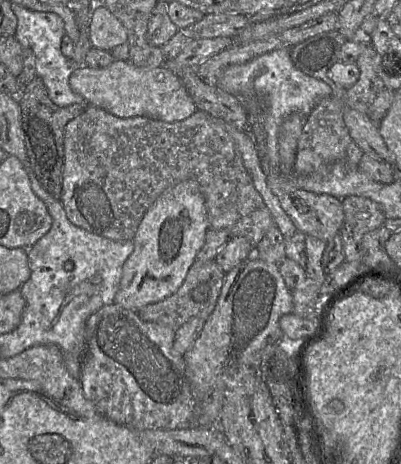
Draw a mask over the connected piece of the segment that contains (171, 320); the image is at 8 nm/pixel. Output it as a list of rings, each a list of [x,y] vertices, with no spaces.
[[[196,259],[176,293],[162,301],[146,305],[136,313],[143,321],[166,325],[175,331],[191,318],[207,320],[216,307],[225,275],[226,273],[215,260],[199,261]]]

